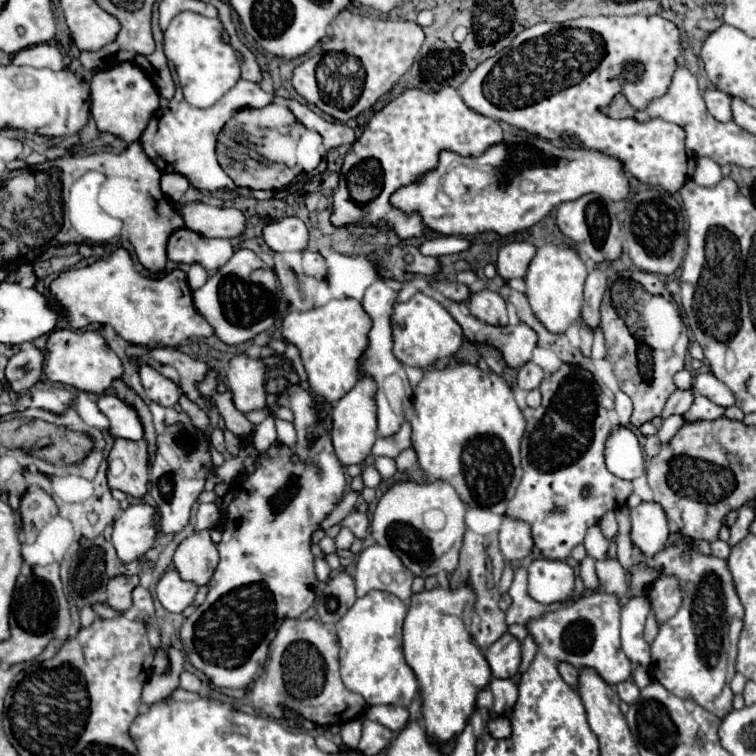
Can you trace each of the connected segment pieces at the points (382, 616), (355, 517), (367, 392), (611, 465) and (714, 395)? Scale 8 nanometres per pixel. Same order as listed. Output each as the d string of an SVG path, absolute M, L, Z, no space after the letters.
M370 591L356 599L348 613L336 623L342 681L350 691L360 693L368 705L392 703L408 707L418 693L418 679L402 653L402 623L406 611L406 603L402 603L396 595Z
M352 511L352 513L342 521L342 525L346 525L356 537L364 539L364 537L366 537L366 529L368 529L368 517L366 517L366 513Z
M362 377L350 393L346 393L332 409L332 443L336 457L340 459L342 465L362 465L366 457L372 451L372 445L376 441L376 405L374 405L374 391L376 383L370 377Z
M616 423L604 447L606 467L620 479L636 479L644 473L644 453L636 433L630 427Z
M698 373L694 379L694 389L700 395L714 401L716 405L730 407L736 403L736 397L732 395L732 391L728 391L728 387L724 383L720 383L712 373Z

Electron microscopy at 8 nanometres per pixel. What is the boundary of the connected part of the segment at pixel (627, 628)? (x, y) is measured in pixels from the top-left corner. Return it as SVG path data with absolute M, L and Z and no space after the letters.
M630 597L622 607L622 649L626 657L638 665L650 665L650 645L642 639L648 617L648 599Z

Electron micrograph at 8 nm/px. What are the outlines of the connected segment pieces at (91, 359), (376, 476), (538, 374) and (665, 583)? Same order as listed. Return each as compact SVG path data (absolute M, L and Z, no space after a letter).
M60 329L60 331L54 331L48 339L44 375L48 381L54 381L54 383L64 383L92 393L104 393L116 377L122 377L122 361L108 347L108 343L100 333L86 331L86 329L80 329L80 331Z
M368 465L368 467L364 469L362 477L364 477L364 485L368 485L368 487L378 487L378 485L382 483L382 477L380 477L380 473L376 471L374 465Z
M532 361L524 363L524 367L520 367L520 371L518 371L518 387L524 389L524 391L536 389L542 379L544 379L542 367L538 367L538 365L532 363Z
M660 577L654 583L648 599L650 599L658 625L666 623L682 605L682 593L680 593L678 581L674 577Z

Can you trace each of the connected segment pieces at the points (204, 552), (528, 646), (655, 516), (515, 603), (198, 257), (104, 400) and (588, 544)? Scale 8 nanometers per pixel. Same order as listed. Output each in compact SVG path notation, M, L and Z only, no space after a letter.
M194 531L178 545L174 553L174 567L178 569L180 577L198 585L210 581L216 565L218 549L208 531Z
M528 635L524 641L522 641L522 663L520 663L520 671L526 671L530 661L534 659L536 655L536 643L532 643L532 635Z
M640 503L638 507L630 509L632 519L632 543L644 555L656 555L664 549L670 529L664 509L658 503Z
M516 569L514 573L514 581L512 587L508 591L508 595L512 597L512 605L506 611L506 623L528 623L528 619L540 619L540 615L544 615L544 611L548 611L548 607L544 607L542 603L536 603L528 591L526 591L526 569Z
M186 227L174 231L168 239L168 259L174 263L200 263L206 271L220 269L232 253L228 239L208 239Z
M104 393L98 399L98 407L110 419L114 437L124 437L132 441L138 441L144 437L144 427L136 407L124 403L120 397L112 393Z
M590 527L588 529L588 533L584 537L584 547L586 547L586 551L588 551L590 557L604 559L606 557L606 551L608 551L608 545L610 543L604 539L600 527Z

